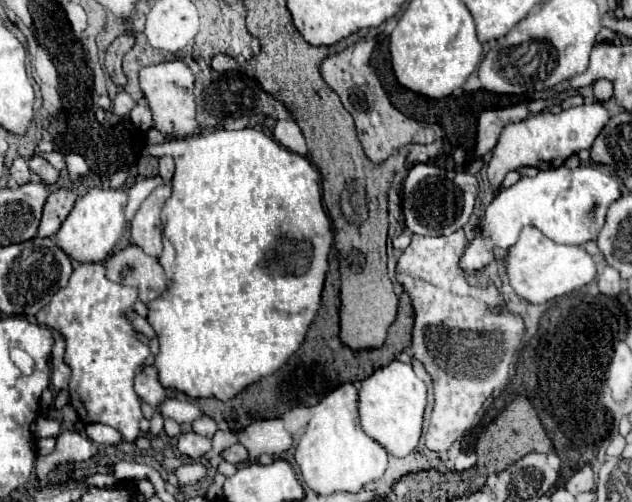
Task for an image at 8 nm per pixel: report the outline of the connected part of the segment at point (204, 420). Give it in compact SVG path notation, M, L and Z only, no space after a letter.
M202 415L197 418L197 421L193 422L192 430L195 431L195 433L199 433L199 435L203 435L203 437L213 439L213 435L215 435L217 431L217 423L210 417Z

